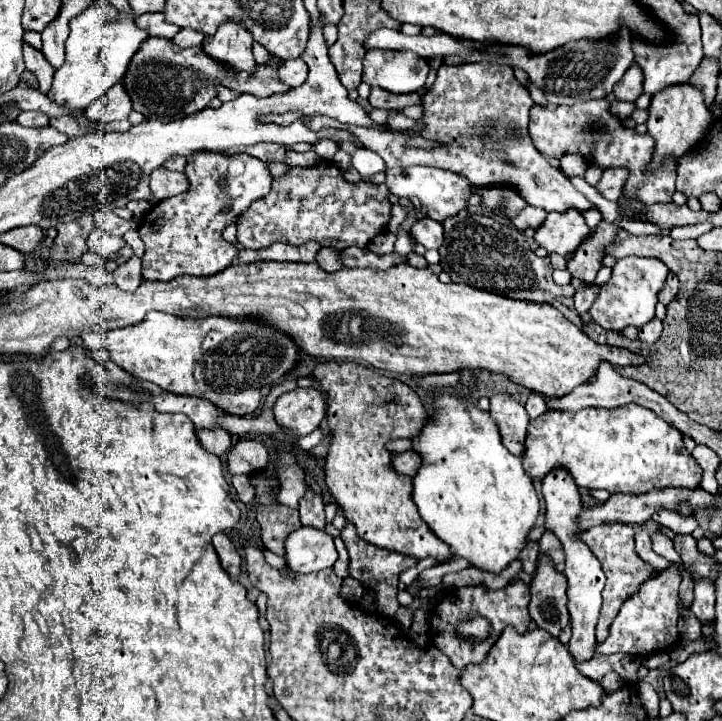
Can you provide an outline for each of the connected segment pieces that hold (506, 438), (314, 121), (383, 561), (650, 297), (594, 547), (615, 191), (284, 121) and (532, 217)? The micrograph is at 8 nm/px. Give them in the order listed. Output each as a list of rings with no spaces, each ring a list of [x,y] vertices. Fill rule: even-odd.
[[[494,395],[490,397],[490,417],[498,423],[504,447],[512,455],[522,457],[526,451],[526,433],[530,423],[526,409],[510,395]]]
[[[312,117],[312,119],[306,119],[308,127],[318,131],[318,129],[324,129],[324,127],[338,127],[338,129],[346,129],[346,125],[340,125],[338,121],[330,121],[330,117]]]
[[[346,523],[346,527],[342,529],[340,537],[344,539],[346,549],[348,549],[348,553],[350,553],[350,577],[358,579],[358,581],[360,581],[364,587],[368,587],[368,589],[374,589],[374,591],[378,593],[378,597],[376,597],[378,613],[393,617],[400,606],[396,597],[398,595],[398,575],[400,575],[404,569],[416,565],[416,559],[412,559],[412,557],[402,557],[400,553],[392,553],[392,555],[390,555],[390,553],[384,551],[384,549],[376,549],[374,545],[368,545],[364,539],[358,537],[358,533],[356,533],[356,529],[354,529],[352,523]]]
[[[624,257],[618,259],[612,267],[612,279],[602,285],[600,297],[590,307],[590,315],[604,329],[620,331],[628,325],[642,327],[654,317],[658,305],[658,293],[666,285],[670,269],[660,259],[642,259],[642,257]]]
[[[604,523],[604,525],[598,525],[594,529],[588,529],[586,533],[582,533],[582,539],[588,543],[590,551],[598,557],[600,565],[602,565],[602,571],[606,573],[606,587],[604,587],[604,603],[602,603],[602,613],[600,613],[600,619],[598,619],[598,641],[604,641],[606,635],[608,635],[608,627],[612,623],[612,619],[616,617],[622,601],[626,601],[626,597],[630,593],[634,593],[634,589],[638,589],[638,585],[654,575],[654,569],[650,565],[646,565],[634,551],[634,531],[630,525],[624,525],[624,523]]]
[[[614,167],[614,169],[604,169],[600,183],[596,185],[598,191],[610,199],[610,201],[618,201],[622,197],[624,185],[626,185],[626,177],[630,177],[628,169],[622,167]]]
[[[286,113],[286,115],[268,115],[268,117],[262,117],[262,121],[272,121],[278,125],[290,125],[292,121],[296,121],[300,117],[302,117],[300,113]]]
[[[526,207],[522,209],[514,219],[512,219],[512,225],[520,231],[532,227],[532,229],[538,229],[538,225],[542,225],[542,221],[546,221],[548,213],[544,209],[534,209],[534,207]]]

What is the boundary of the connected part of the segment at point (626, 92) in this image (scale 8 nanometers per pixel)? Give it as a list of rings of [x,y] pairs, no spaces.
[[[636,63],[614,85],[614,95],[618,101],[636,101],[642,95],[642,69]]]

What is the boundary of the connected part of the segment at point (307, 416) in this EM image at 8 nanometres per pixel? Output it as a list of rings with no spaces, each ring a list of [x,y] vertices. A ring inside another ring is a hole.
[[[298,387],[294,391],[282,393],[276,399],[272,411],[280,427],[288,427],[298,435],[308,435],[324,419],[326,399],[314,387],[306,387],[306,389]]]

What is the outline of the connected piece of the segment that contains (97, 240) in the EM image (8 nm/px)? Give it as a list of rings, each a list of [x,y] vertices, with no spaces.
[[[94,229],[88,237],[88,247],[90,251],[102,255],[102,257],[110,257],[114,253],[120,251],[120,247],[124,245],[124,239],[122,237],[116,237],[116,235],[110,235],[102,229]]]

